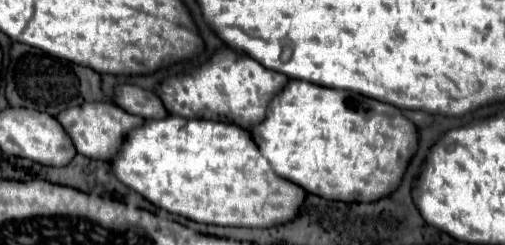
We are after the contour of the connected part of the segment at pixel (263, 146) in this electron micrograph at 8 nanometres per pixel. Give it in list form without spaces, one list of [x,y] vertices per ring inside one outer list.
[[[290,79],[280,93],[270,101],[266,117],[248,129],[258,145],[262,157],[270,163],[274,173],[300,185],[304,191],[336,201],[376,201],[396,189],[416,149],[416,127],[402,117],[394,105],[364,97],[354,91],[328,89],[308,81]]]

